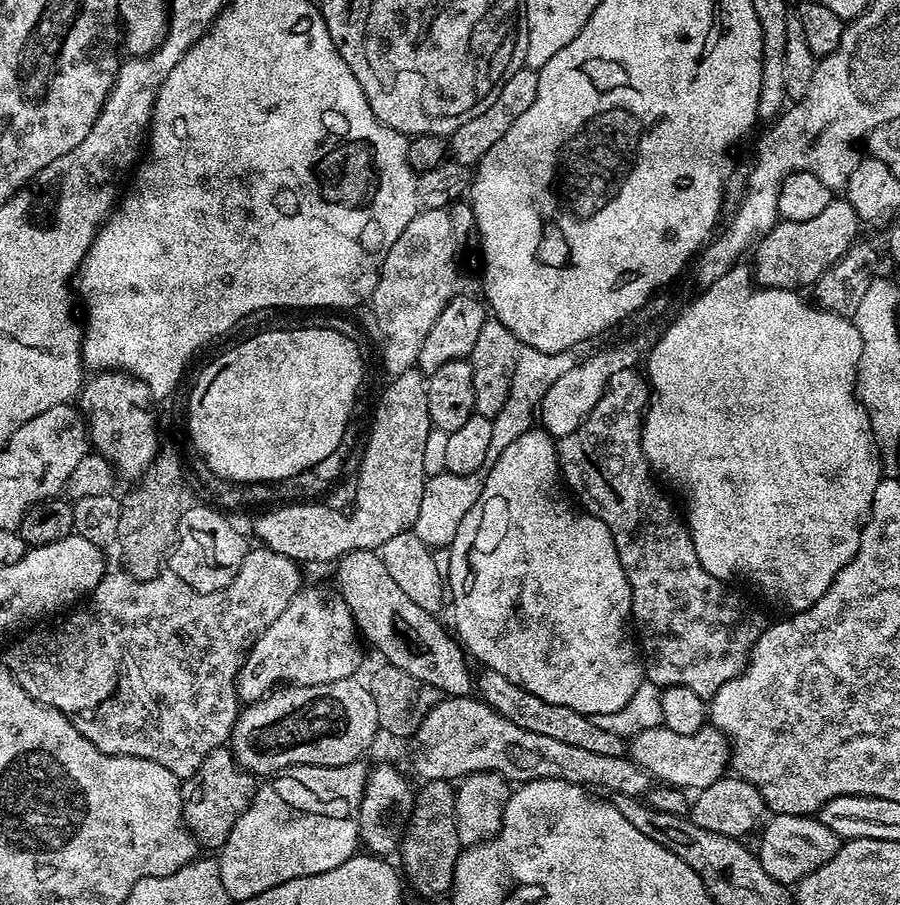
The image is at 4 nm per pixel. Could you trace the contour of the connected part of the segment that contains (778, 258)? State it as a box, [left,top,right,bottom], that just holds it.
[750,198,862,290]

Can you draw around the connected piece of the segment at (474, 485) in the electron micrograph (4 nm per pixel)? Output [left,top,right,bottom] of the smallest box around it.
[412,347,576,550]

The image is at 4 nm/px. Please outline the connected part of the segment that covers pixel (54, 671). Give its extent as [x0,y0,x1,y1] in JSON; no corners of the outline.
[6,546,302,782]

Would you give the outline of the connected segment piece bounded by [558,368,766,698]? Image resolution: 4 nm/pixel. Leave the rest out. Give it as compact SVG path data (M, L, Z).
M636 368L618 370L618 374L610 378L598 406L590 410L578 430L559 437L560 475L567 491L580 499L579 507L594 518L606 522L614 538L622 570L630 582L631 619L638 633L638 647L642 653L647 683L661 690L670 686L686 686L686 690L694 690L694 694L711 698L723 684L740 675L748 665L752 647L765 630L766 619L758 609L751 608L732 586L711 576L702 562L698 562L687 523L676 517L671 502L656 489L657 481L640 445L645 408L645 373Z

